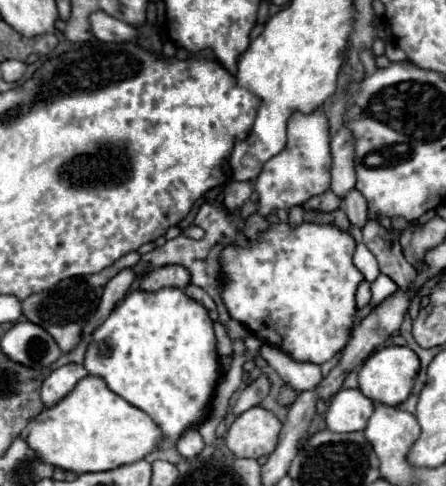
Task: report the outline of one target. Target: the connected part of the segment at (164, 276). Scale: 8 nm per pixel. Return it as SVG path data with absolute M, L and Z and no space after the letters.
M164 265L148 271L140 279L140 289L144 291L158 291L162 287L180 287L184 289L190 285L190 271L182 265Z

